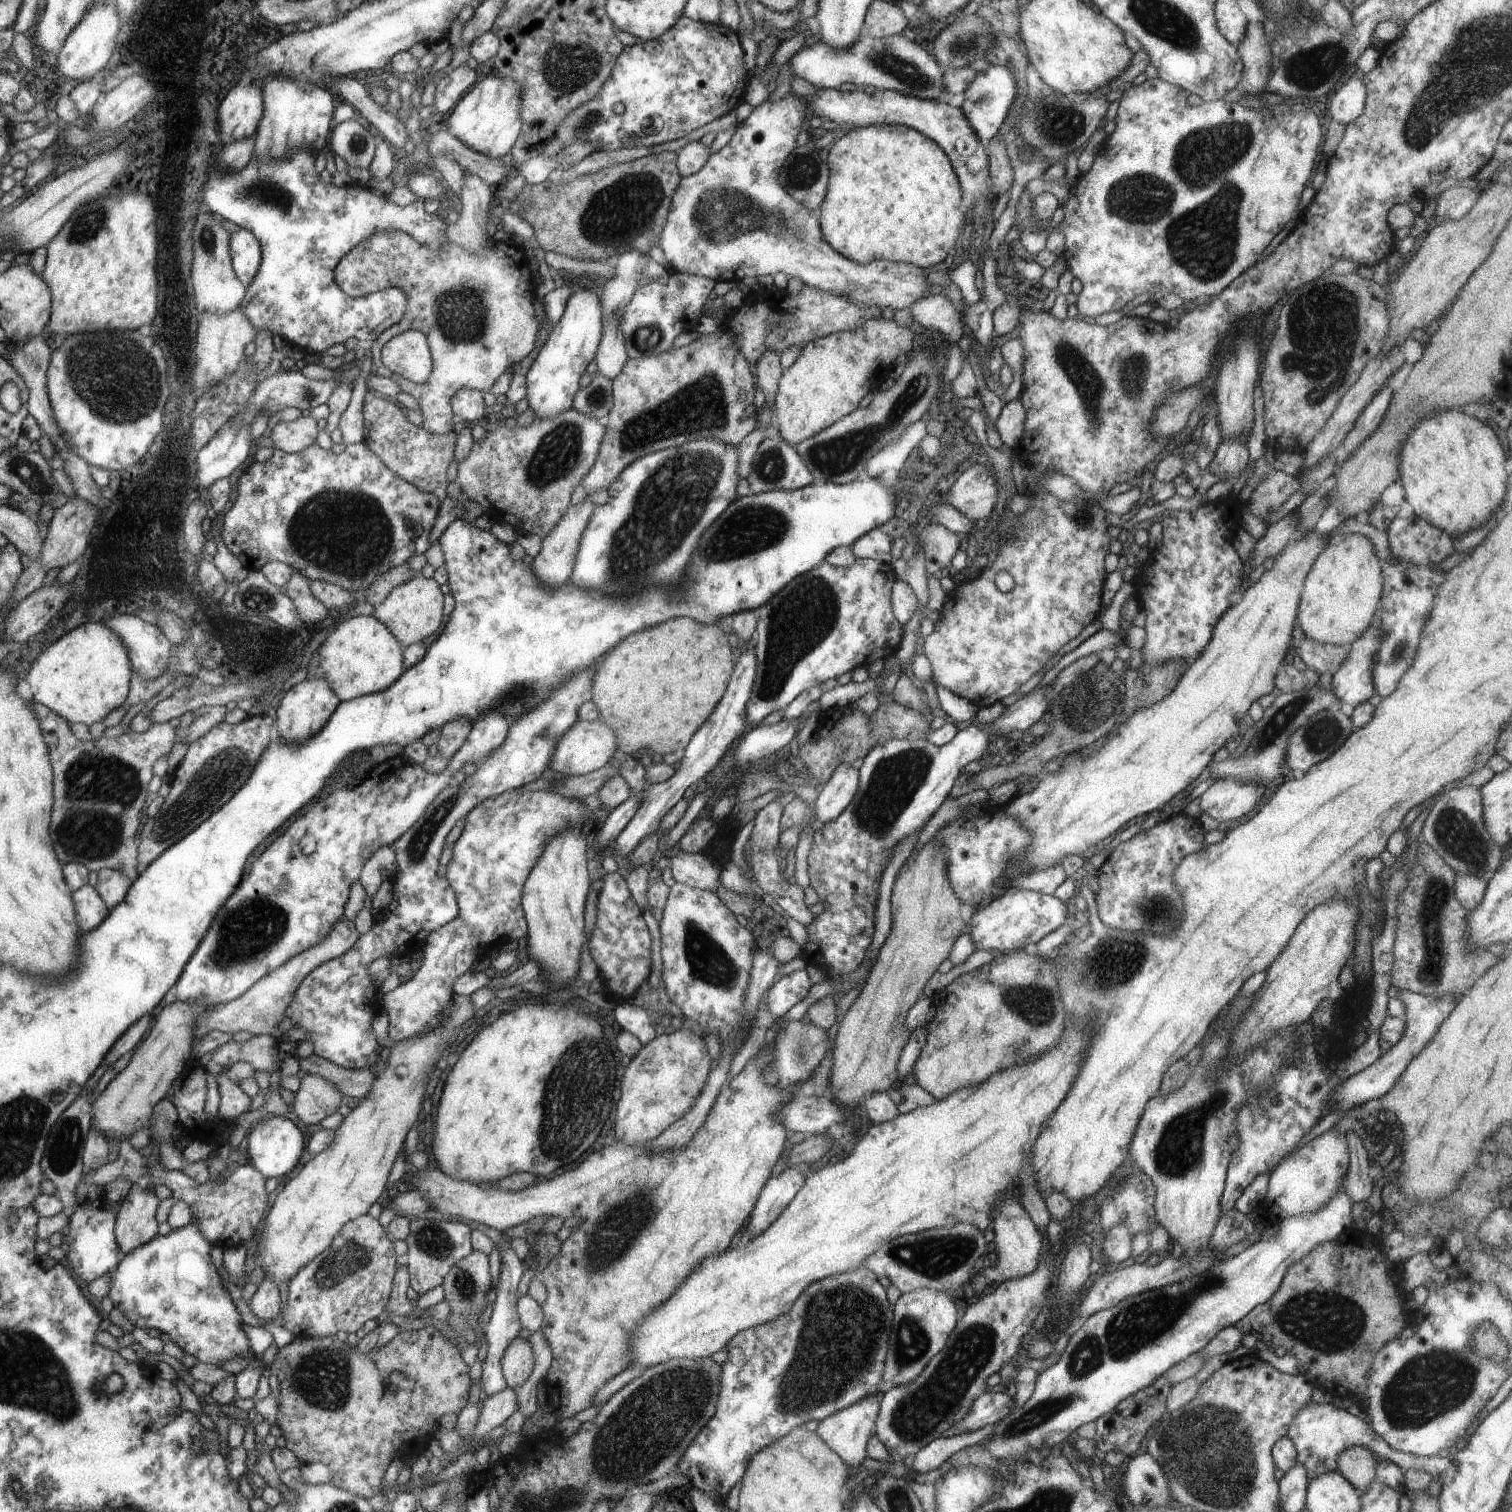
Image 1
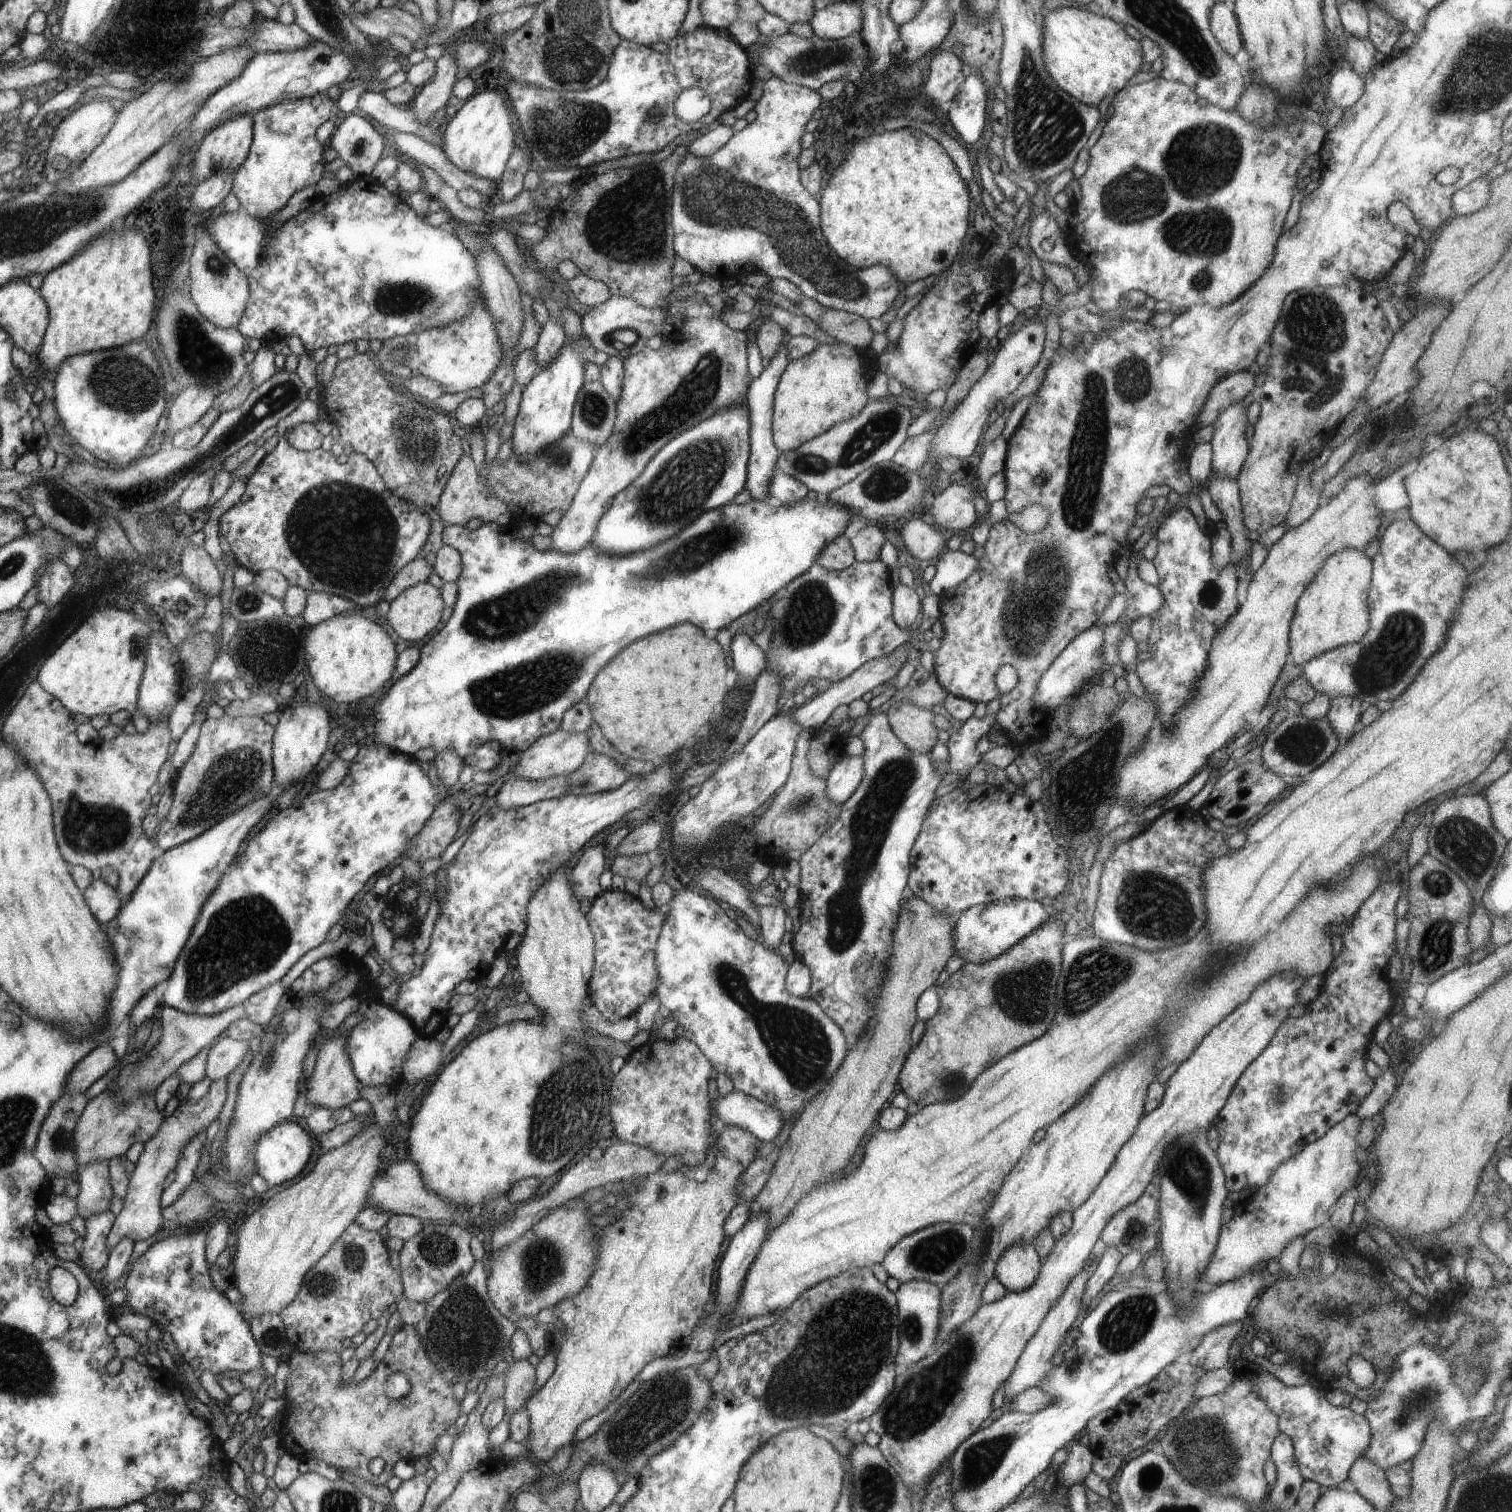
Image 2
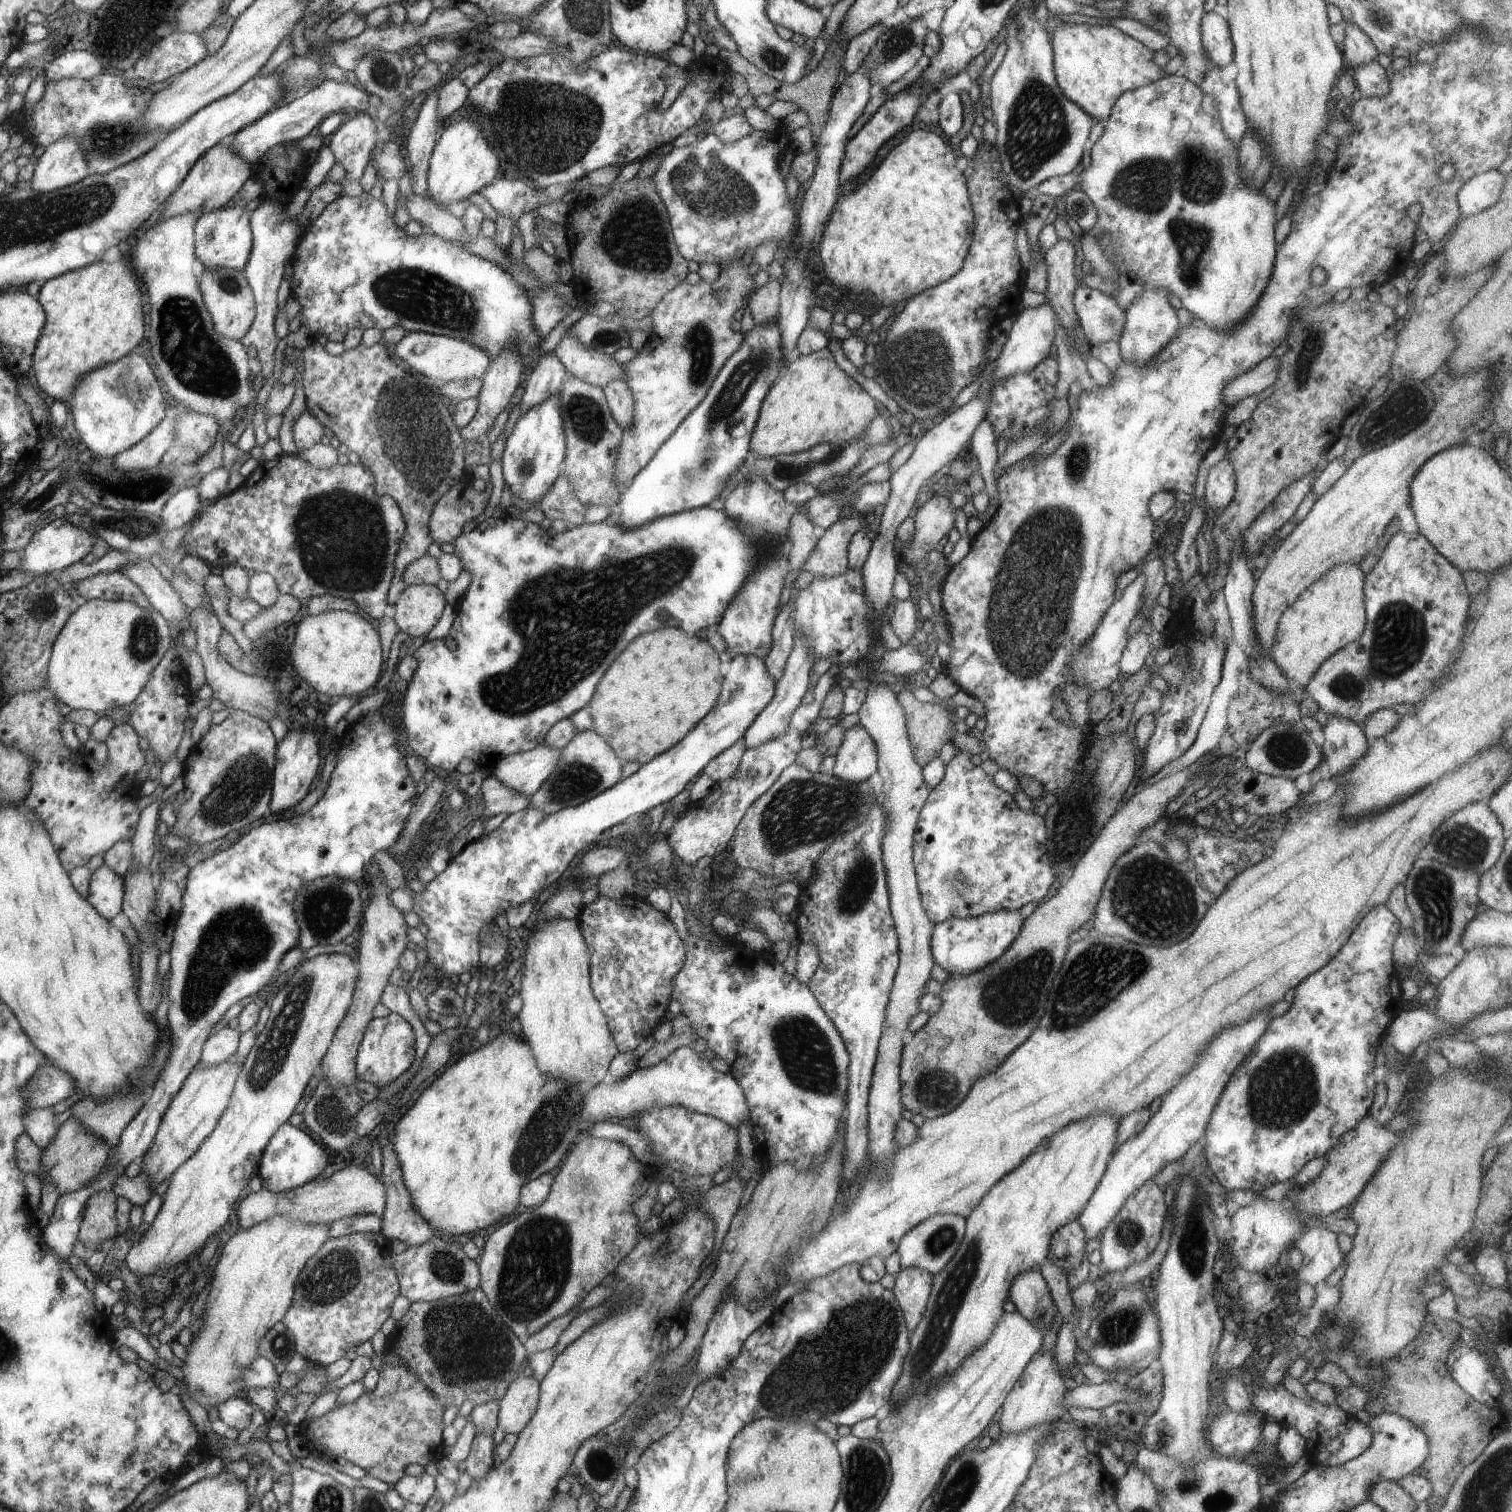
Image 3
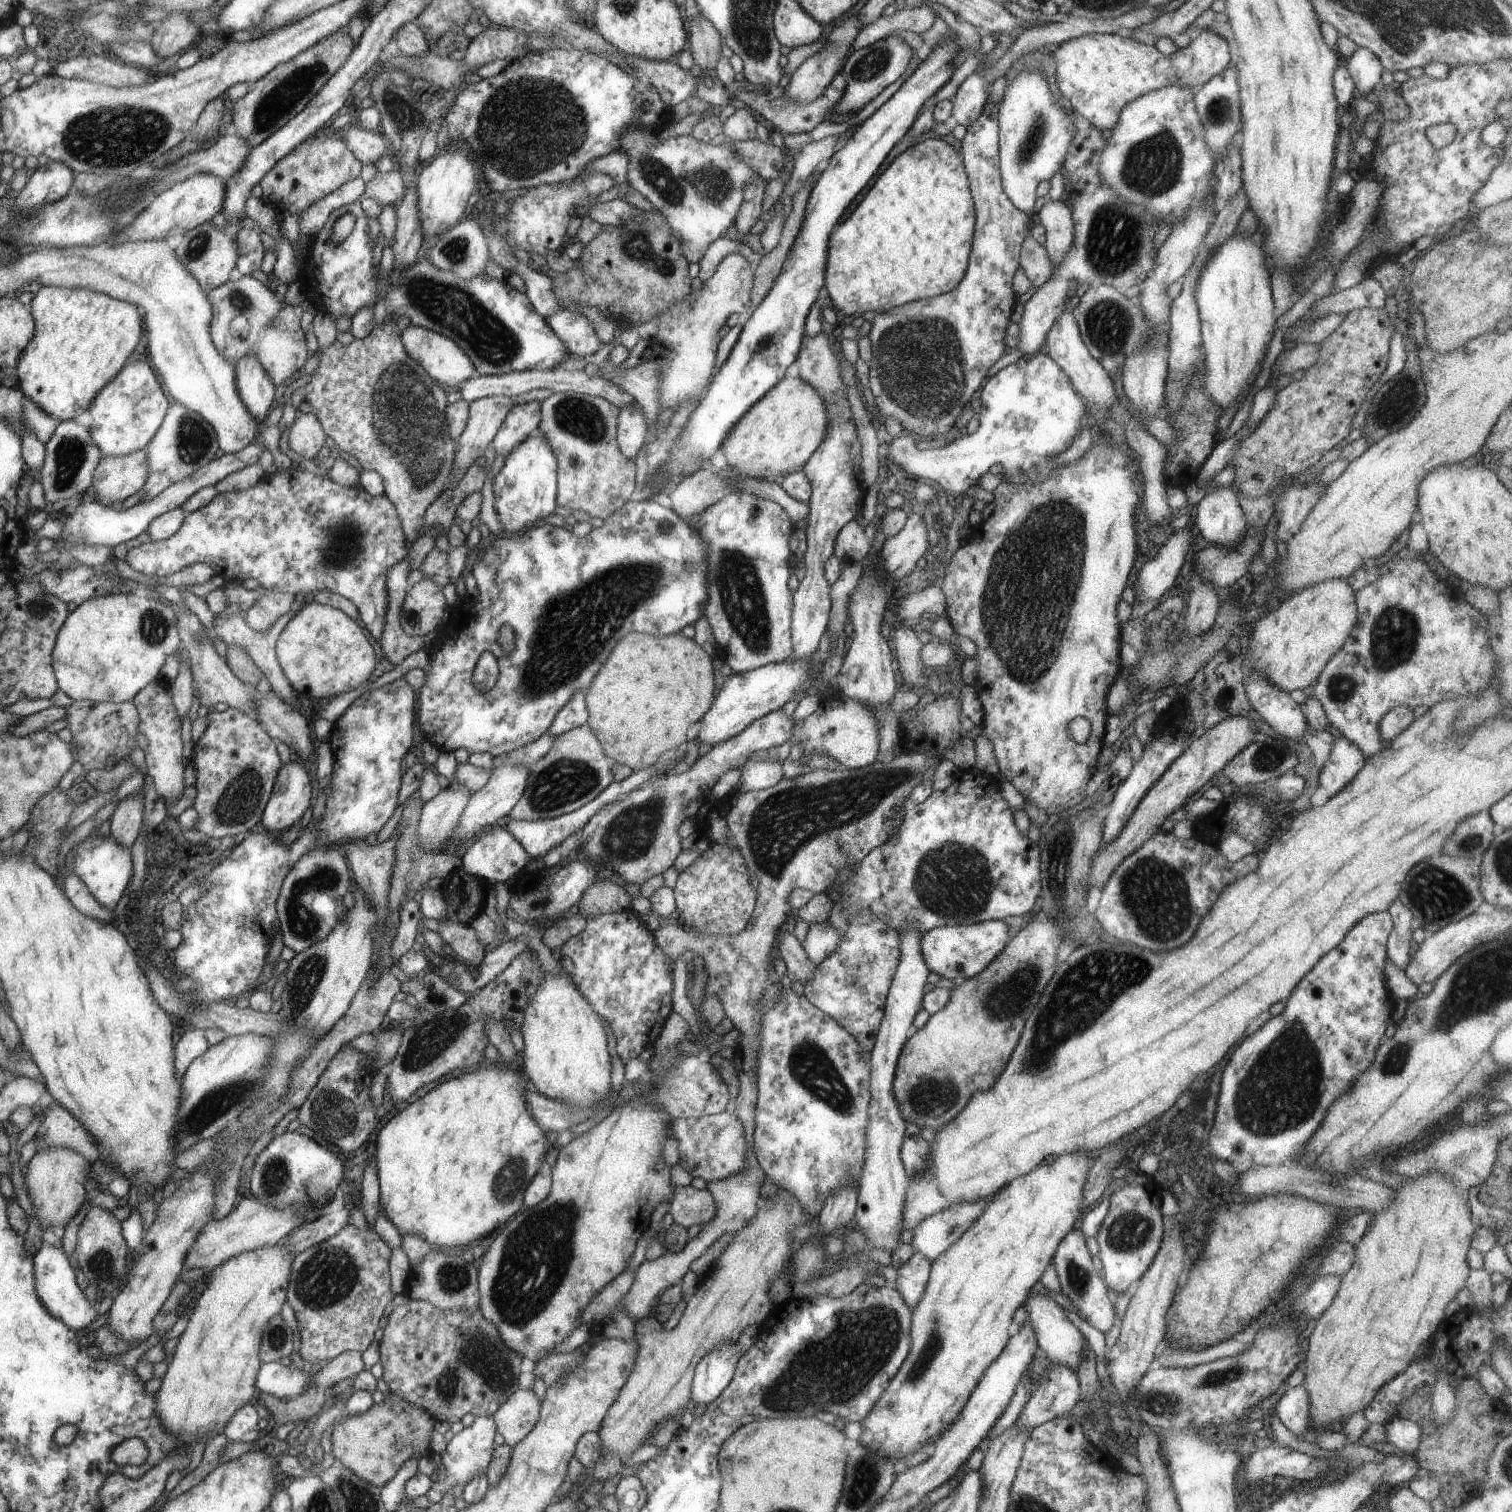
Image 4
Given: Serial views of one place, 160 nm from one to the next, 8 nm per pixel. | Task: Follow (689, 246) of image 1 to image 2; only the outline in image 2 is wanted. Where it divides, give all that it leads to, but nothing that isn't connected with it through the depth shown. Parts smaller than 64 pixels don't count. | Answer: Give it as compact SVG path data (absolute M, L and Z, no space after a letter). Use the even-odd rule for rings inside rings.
M778 77L769 78L762 86L763 95L755 107L756 119L748 124L743 130L734 133L732 138L721 146L710 156L695 155L692 151L687 151L681 160L681 165L674 175L676 190L673 191L672 202L672 223L674 230L674 250L680 258L687 260L704 275L708 275L713 280L723 281L724 279L737 279L749 273L763 273L773 280L775 278L786 278L800 288L802 294L808 298L814 298L816 302L822 304L827 309L840 309L849 313L857 314L865 319L880 318L882 314L890 309L894 299L898 296L900 282L891 272L882 265L874 265L867 269L857 269L847 265L838 255L829 248L824 238L821 225L821 206L817 196L811 195L801 183L800 168L798 167L798 157L803 149L800 139L805 134L806 123L811 119L812 113L820 106L821 96L811 88L801 87L780 81Z

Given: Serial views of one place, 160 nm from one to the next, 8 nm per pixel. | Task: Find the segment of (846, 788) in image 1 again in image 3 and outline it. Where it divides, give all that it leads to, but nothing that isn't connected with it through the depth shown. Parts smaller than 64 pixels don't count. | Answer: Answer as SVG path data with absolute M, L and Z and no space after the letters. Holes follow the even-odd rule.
M860 724L844 730L844 739L837 750L836 762L832 768L832 775L845 781L863 781L874 779L877 772L877 748L868 731Z

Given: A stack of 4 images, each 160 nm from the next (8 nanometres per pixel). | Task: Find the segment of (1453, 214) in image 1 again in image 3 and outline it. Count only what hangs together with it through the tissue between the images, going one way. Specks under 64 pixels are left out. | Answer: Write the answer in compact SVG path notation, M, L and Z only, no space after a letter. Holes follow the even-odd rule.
M1496 169L1476 175L1466 182L1457 194L1462 215L1475 215L1494 206L1501 199L1506 177Z

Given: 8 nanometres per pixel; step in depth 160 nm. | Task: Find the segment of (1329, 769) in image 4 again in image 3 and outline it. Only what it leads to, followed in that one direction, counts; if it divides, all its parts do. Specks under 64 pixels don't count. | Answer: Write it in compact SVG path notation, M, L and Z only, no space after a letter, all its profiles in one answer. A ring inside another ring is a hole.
M1328 715L1328 721L1323 726L1324 744L1321 746L1322 760L1328 762L1330 774L1336 779L1354 768L1354 765L1365 755L1368 750L1368 738L1363 733L1363 728L1350 719Z

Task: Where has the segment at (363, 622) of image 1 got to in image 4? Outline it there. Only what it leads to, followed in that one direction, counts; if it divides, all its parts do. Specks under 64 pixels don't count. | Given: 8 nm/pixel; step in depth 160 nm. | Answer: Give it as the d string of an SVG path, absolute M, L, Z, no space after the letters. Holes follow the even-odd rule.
M316 601L306 603L282 629L276 643L276 654L278 662L292 685L292 688L300 694L308 694L315 700L332 698L346 692L348 688L356 688L364 684L376 666L376 654L372 648L370 638L364 634L364 628L354 622L352 618L340 610L323 605Z

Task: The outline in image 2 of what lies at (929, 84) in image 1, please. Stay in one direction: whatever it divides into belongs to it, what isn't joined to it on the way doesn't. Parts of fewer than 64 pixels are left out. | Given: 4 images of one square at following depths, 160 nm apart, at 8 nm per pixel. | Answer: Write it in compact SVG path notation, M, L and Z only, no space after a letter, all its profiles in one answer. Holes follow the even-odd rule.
M758 32L755 38L757 41L746 47L746 52L755 66L765 66L780 81L811 88L814 92L827 82L844 77L857 81L857 77L861 77L869 67L868 50L859 34L848 35L835 41L827 41L816 35L803 38L792 33L767 37ZM852 74L855 77L852 78Z

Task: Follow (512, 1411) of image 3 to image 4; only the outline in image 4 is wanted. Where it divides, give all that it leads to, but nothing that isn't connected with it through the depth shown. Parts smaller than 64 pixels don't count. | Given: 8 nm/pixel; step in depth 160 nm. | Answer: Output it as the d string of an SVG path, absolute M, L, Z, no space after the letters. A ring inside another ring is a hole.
M518 1389L491 1418L505 1443L514 1448L537 1426L541 1418L541 1403L533 1390Z

